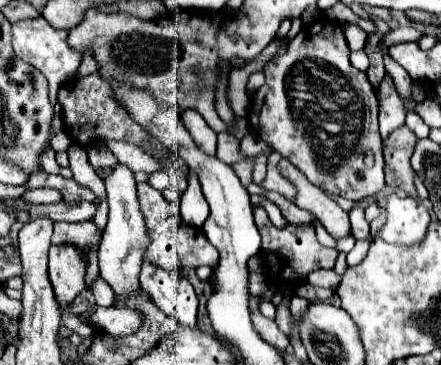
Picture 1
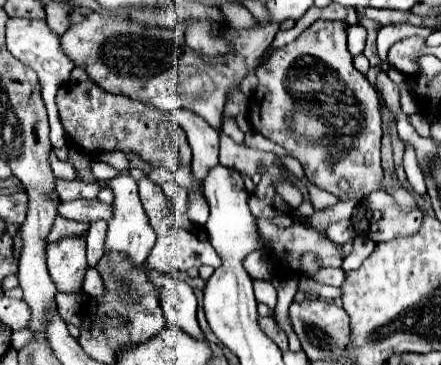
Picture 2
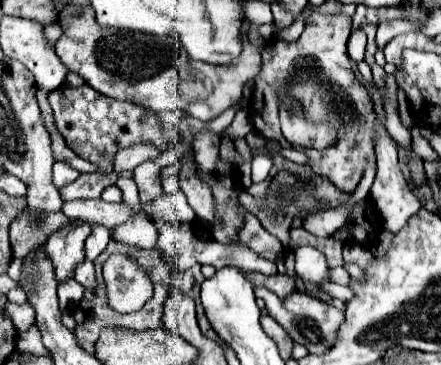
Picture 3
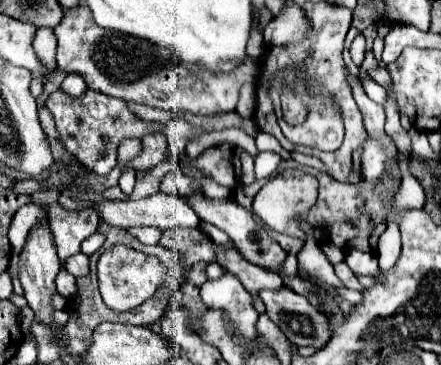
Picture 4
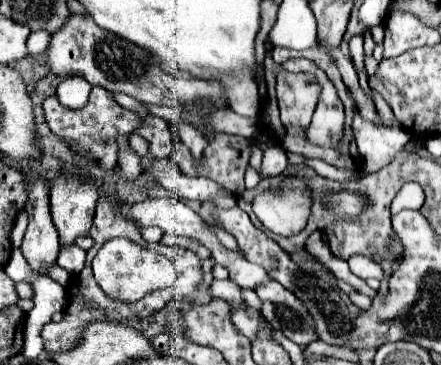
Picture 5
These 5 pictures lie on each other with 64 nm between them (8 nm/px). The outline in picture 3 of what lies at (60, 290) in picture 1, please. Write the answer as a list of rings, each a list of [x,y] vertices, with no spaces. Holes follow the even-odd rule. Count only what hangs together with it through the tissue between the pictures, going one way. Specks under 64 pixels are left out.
[[[70,220],[68,226],[58,228],[46,242],[46,252],[54,262],[58,282],[72,278],[72,268],[84,260],[84,240],[92,232],[92,222]]]

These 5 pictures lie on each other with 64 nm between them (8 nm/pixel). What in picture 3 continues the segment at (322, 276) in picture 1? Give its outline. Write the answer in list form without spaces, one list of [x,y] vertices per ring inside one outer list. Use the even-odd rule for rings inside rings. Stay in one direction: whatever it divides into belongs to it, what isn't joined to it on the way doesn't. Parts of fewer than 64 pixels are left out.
[[[338,266],[338,268],[332,268],[330,270],[330,278],[332,278],[332,282],[336,282],[336,284],[342,284],[342,286],[350,286],[350,274],[348,274],[348,270],[344,268],[344,266]]]

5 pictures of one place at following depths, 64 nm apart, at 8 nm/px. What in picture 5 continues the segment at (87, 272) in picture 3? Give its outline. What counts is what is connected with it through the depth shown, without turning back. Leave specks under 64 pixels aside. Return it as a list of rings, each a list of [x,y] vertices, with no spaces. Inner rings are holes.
[[[68,244],[68,246],[60,246],[60,254],[56,262],[70,274],[80,274],[80,270],[84,268],[84,260],[86,260],[86,252],[76,244]]]

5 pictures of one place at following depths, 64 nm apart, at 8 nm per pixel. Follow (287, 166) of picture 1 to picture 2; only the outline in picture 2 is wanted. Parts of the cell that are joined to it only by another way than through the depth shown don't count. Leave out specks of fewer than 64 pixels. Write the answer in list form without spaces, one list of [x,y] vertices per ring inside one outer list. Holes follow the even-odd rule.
[[[342,220],[342,222],[338,222],[338,224],[328,226],[326,236],[328,236],[332,242],[336,242],[336,244],[346,244],[346,242],[354,240],[356,232],[354,232],[354,226],[352,226],[350,220]]]

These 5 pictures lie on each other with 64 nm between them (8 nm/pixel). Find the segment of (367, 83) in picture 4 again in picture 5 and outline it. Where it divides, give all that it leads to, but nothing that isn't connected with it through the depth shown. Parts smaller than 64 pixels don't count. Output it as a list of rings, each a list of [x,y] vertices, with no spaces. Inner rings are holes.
[[[372,92],[374,94],[374,104],[376,104],[376,112],[378,112],[378,116],[380,116],[380,126],[398,126],[396,124],[396,120],[394,120],[394,114],[392,114],[392,110],[388,108],[388,104],[384,104],[384,100],[380,98],[380,96],[376,96],[376,92]]]

